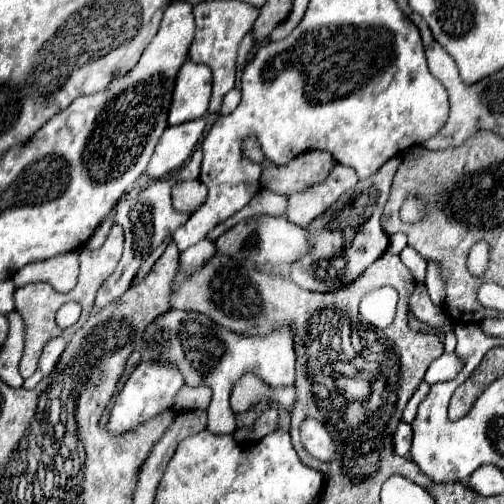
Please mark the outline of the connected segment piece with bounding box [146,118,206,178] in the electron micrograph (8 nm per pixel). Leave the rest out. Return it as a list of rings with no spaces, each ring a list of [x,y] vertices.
[[[206,118],[184,122],[178,126],[168,126],[160,136],[156,152],[146,168],[148,178],[162,178],[178,170],[192,154],[202,132],[206,128]]]

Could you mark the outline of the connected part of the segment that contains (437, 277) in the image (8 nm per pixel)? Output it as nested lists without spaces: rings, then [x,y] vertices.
[[[430,262],[430,272],[428,272],[428,280],[426,280],[426,288],[430,292],[430,298],[436,306],[444,304],[446,298],[446,282],[442,278],[442,268],[438,262]]]

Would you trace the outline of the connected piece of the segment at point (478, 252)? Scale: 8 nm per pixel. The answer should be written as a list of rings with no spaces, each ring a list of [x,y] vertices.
[[[485,241],[474,244],[469,252],[467,267],[471,274],[482,277],[489,262],[489,246]]]

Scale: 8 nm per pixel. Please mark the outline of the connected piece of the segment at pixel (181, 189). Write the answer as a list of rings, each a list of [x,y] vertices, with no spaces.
[[[200,180],[178,182],[172,192],[172,202],[204,202],[206,186]]]

